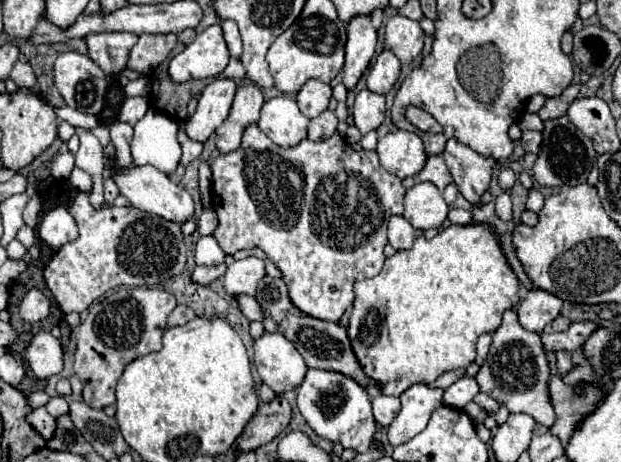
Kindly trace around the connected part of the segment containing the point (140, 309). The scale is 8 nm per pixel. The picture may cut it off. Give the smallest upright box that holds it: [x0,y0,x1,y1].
[75,288,177,408]

